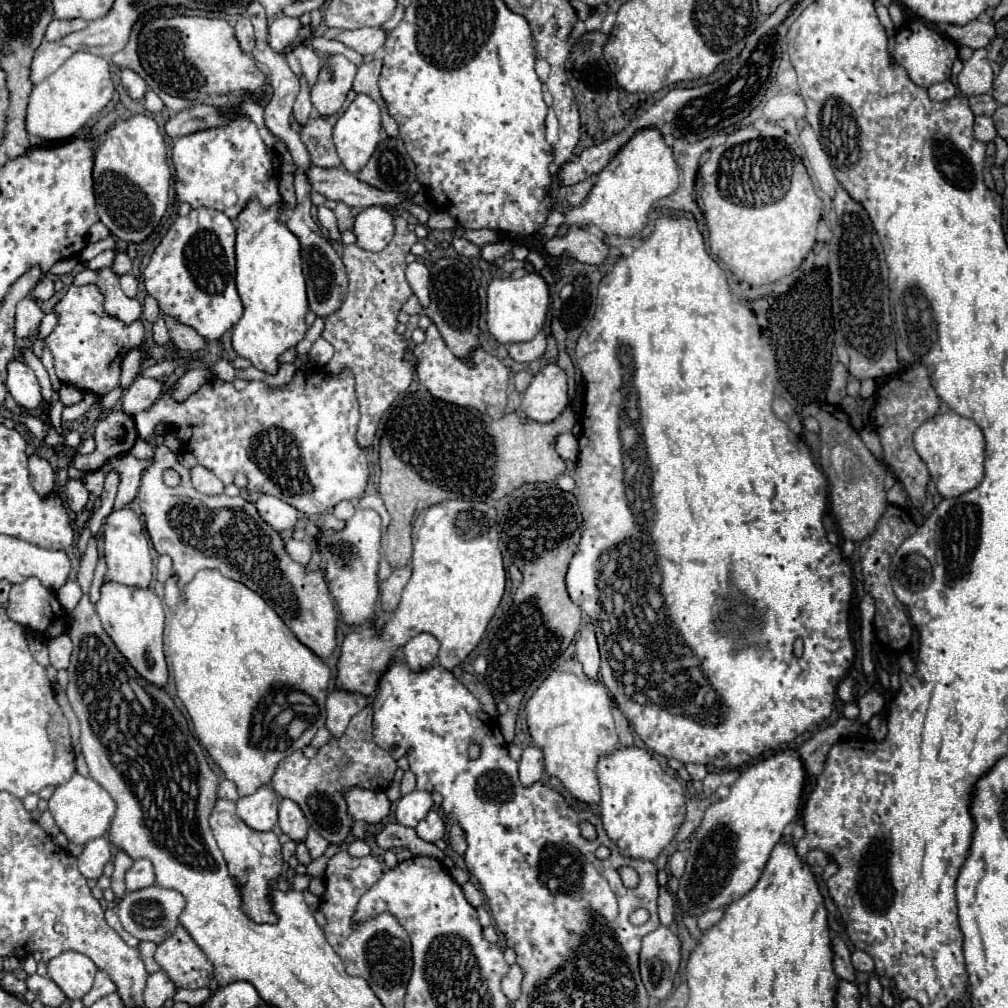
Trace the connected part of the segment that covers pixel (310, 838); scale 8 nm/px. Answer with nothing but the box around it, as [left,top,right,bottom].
[305,829,327,859]

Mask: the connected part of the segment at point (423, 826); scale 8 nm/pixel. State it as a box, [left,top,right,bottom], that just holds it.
[415,811,445,843]

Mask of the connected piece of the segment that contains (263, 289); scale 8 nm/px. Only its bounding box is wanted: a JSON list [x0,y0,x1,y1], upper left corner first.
[233,201,309,375]

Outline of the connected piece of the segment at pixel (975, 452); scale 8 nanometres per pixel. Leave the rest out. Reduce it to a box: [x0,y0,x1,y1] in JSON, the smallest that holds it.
[913,411,985,498]

